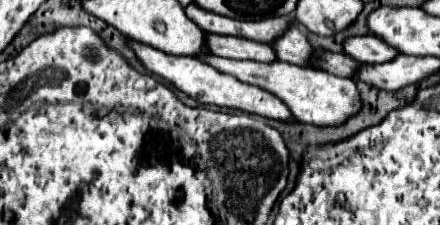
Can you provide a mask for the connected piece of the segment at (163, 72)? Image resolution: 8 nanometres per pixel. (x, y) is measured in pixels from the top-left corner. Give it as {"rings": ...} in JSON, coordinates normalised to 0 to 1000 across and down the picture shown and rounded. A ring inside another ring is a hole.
{"rings":[[[286,173],[291,218],[300,218],[300,236],[309,244],[309,262],[327,289],[332,316],[368,342],[373,360],[391,369],[405,404],[418,404],[423,422],[432,422],[436,440],[445,440],[459,467],[495,467],[495,476],[523,476],[523,484],[545,484],[559,502],[582,502],[595,520],[614,520],[614,529],[636,529],[636,538],[668,538],[664,502],[655,493],[655,476],[645,476],[645,458],[636,458],[636,440],[627,440],[618,413],[564,378],[564,369],[545,369],[536,342],[527,333],[509,333],[500,316],[491,316],[486,298],[473,298],[464,280],[450,280],[445,253],[423,253],[423,244],[386,244],[373,227],[359,227],[332,191],[305,182],[305,173]]]}

